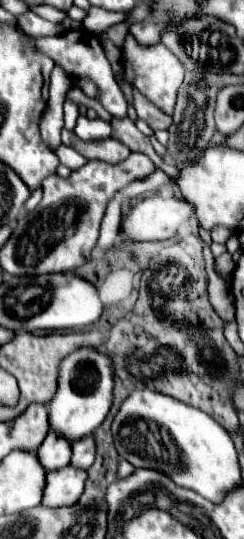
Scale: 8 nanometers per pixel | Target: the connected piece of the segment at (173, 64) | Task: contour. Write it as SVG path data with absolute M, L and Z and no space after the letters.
M127 35L123 43L123 57L125 57L123 67L125 67L127 83L135 85L163 113L173 115L177 91L183 83L183 73L185 73L185 67L181 65L181 61L171 51L167 51L163 43L157 43L155 47L141 47L131 35Z

